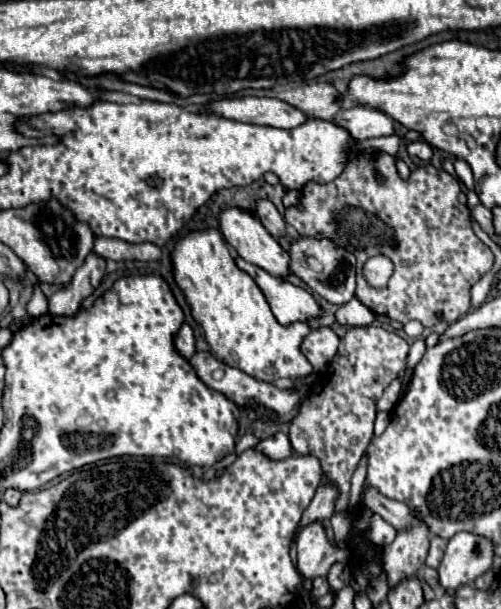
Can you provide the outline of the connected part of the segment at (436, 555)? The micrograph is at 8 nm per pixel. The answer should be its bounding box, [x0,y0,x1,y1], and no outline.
[427,535,447,569]

